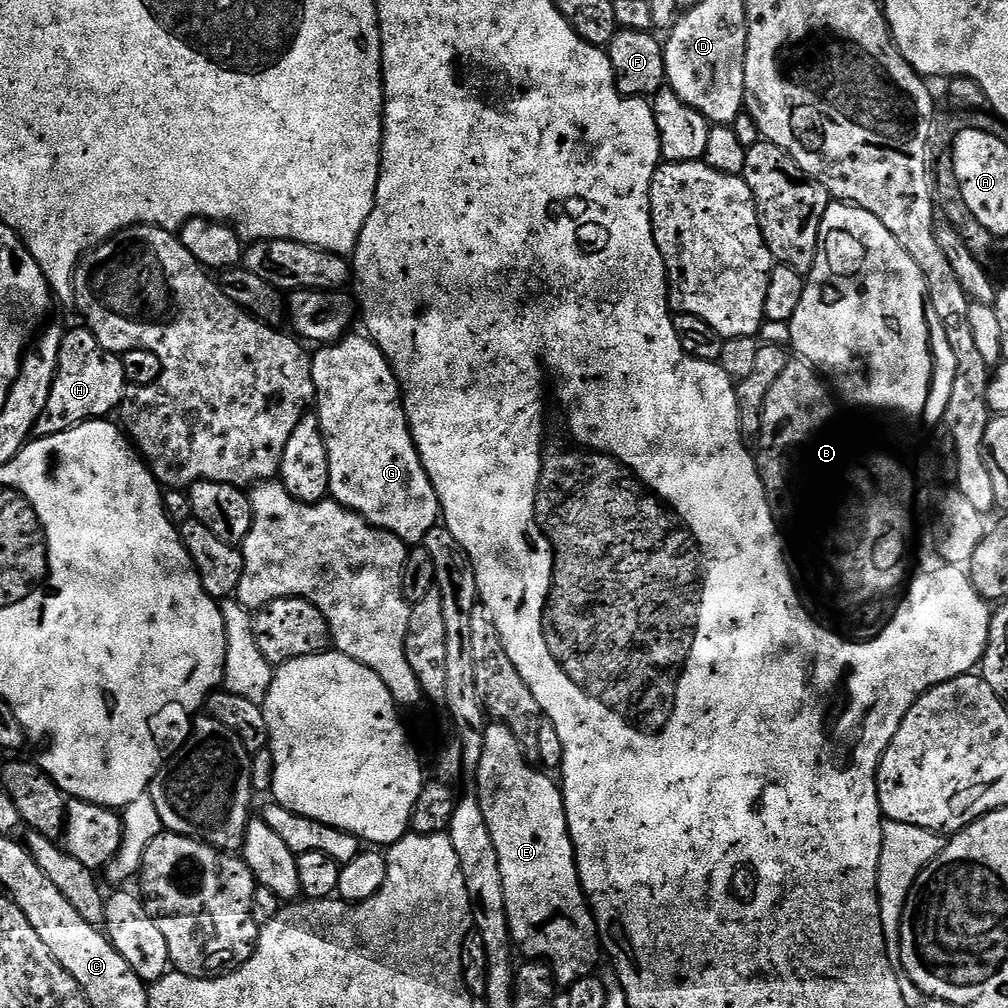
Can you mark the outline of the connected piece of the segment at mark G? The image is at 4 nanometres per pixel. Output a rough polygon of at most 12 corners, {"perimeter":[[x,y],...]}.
{"perimeter":[[375,340],[311,353],[328,494],[423,545],[442,513]]}

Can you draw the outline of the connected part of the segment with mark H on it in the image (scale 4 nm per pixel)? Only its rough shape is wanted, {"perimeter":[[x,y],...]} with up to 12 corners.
{"perimeter":[[87,327],[64,333],[37,437],[111,417],[120,356]]}

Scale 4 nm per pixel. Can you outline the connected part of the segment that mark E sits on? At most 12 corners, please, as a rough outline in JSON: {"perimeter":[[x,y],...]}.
{"perimeter":[[489,723],[475,791],[512,943],[567,986],[602,956],[561,785]]}

